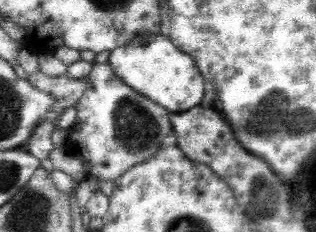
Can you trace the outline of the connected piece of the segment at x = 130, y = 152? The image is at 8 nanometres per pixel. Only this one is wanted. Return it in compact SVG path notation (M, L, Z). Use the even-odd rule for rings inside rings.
M95 61L92 63L91 71L84 77L87 84L86 90L74 106L77 112L76 120L68 129L68 145L65 147L70 155L81 159L87 172L86 178L90 180L97 178L98 182L115 181L133 165L148 160L149 157L156 154L157 149L164 142L171 140L173 132L170 122L171 113L159 104L152 102L148 97L132 90L113 72L114 68L111 68L110 61L102 64L95 63Z

